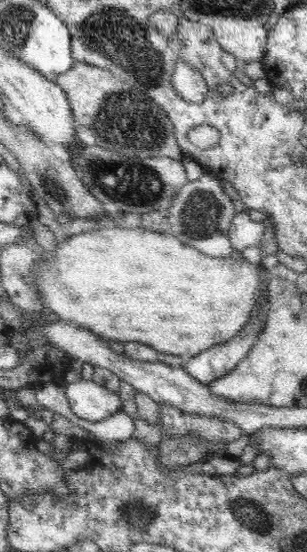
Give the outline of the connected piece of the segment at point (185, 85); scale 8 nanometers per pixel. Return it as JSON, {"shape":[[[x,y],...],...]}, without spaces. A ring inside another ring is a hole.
{"shape":[[[182,59],[175,65],[172,83],[183,100],[194,105],[202,103],[209,90],[199,68],[182,61]]]}

